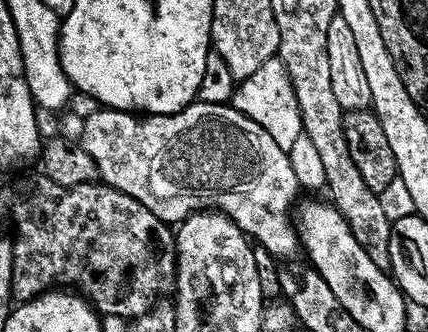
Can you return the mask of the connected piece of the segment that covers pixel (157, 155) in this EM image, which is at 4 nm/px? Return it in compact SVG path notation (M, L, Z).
M196 101L172 115L144 114L142 117L129 111L95 110L99 111L93 112L83 123L81 145L85 149L85 153L89 153L89 157L93 157L99 170L99 179L103 183L141 201L141 205L145 205L145 209L149 209L164 224L175 225L194 212L214 209L220 215L228 215L247 236L254 240L258 246L267 249L268 253L273 255L276 260L287 261L291 259L290 255L300 254L301 244L296 224L293 222L293 208L296 206L295 194L300 194L301 188L297 177L293 177L293 165L289 165L287 151L281 149L281 145L277 145L277 141L273 141L273 137L269 137L269 133L265 133L265 129L261 129L261 125L257 125L257 121L245 117L245 113L238 111L231 103L200 103Z

